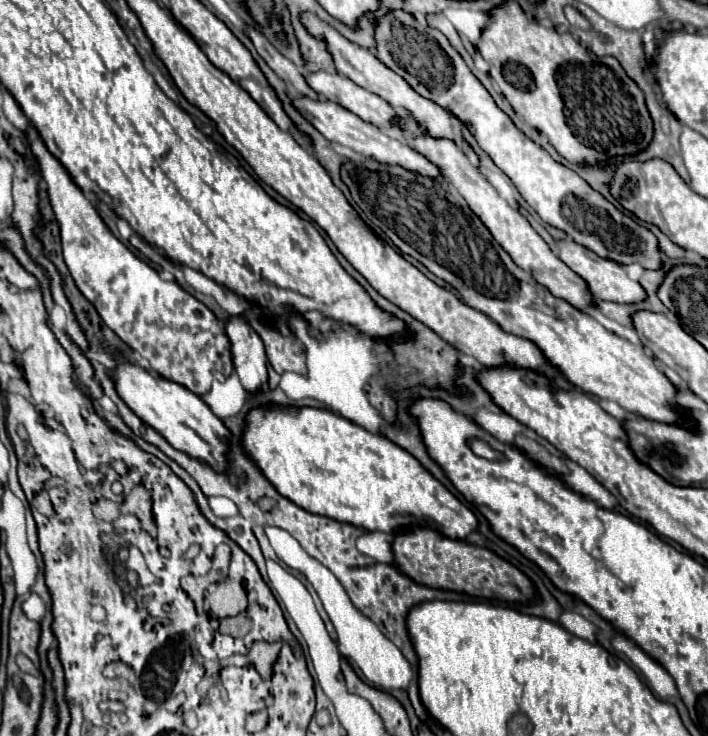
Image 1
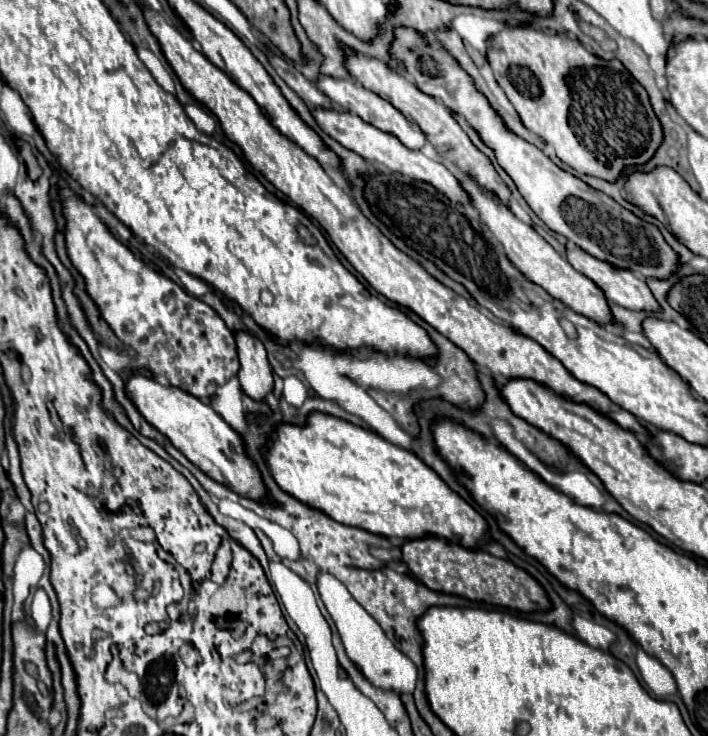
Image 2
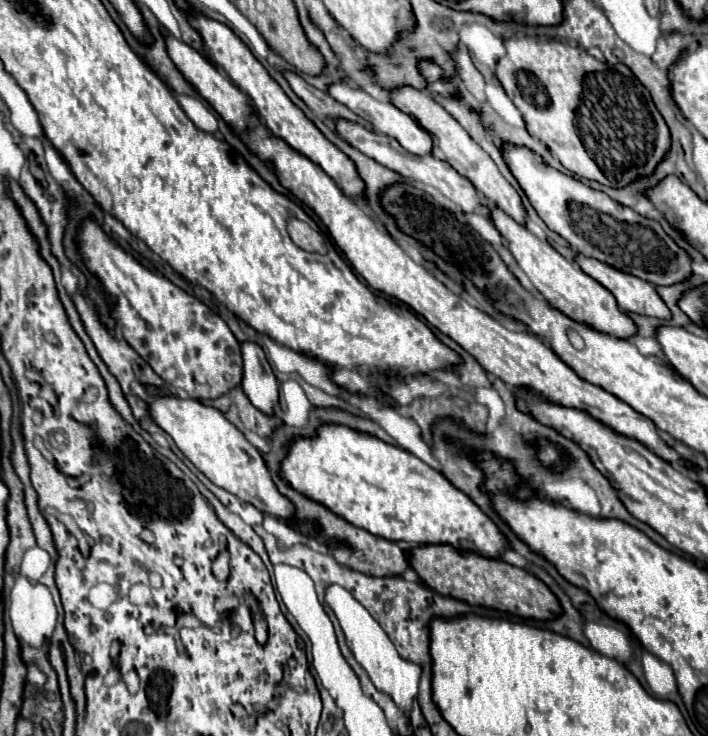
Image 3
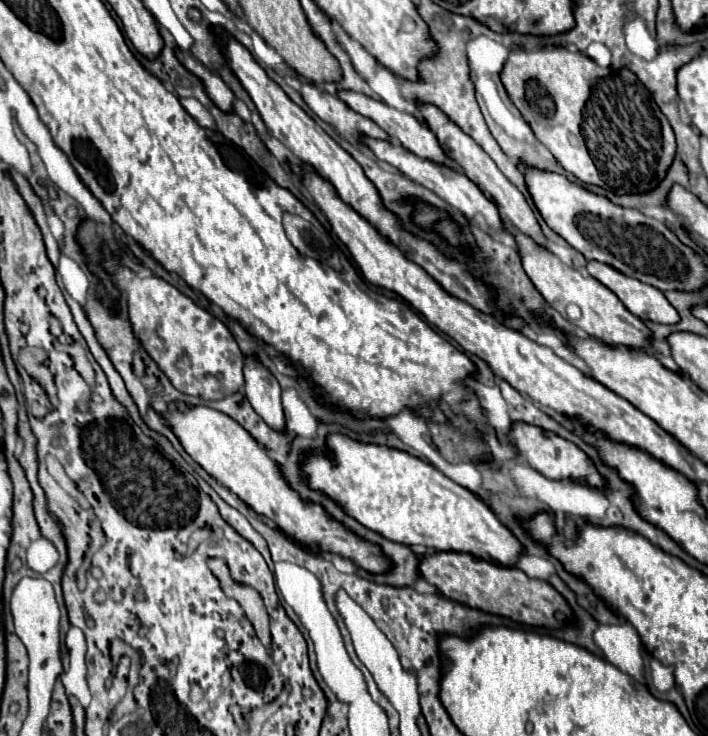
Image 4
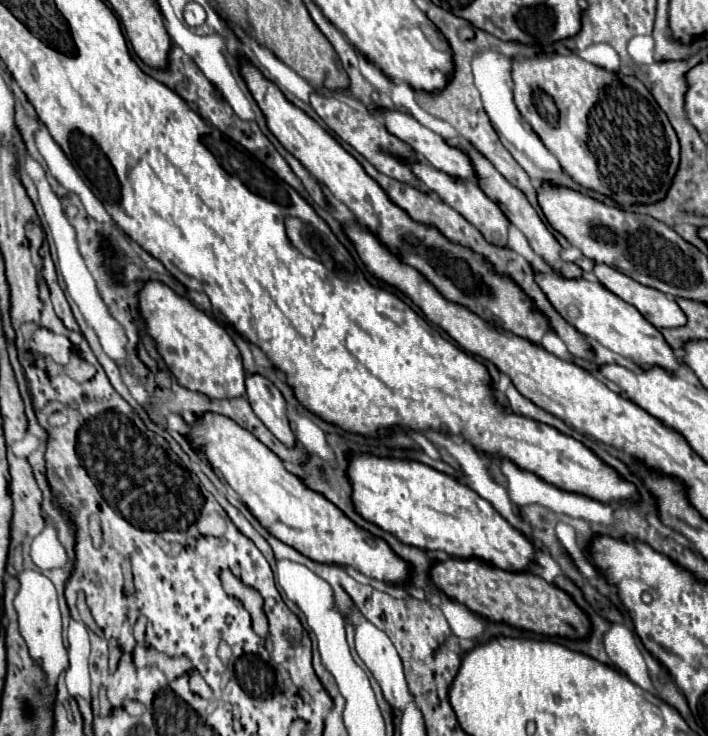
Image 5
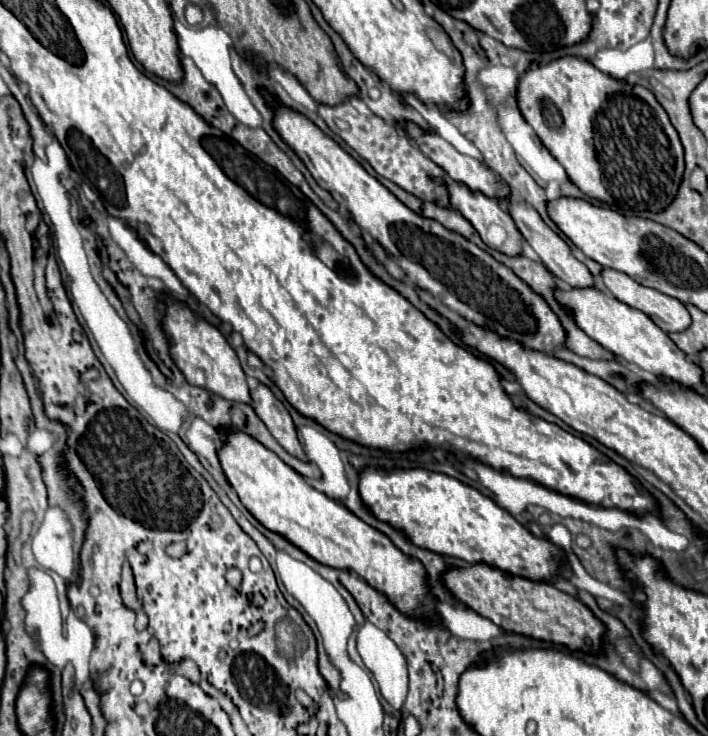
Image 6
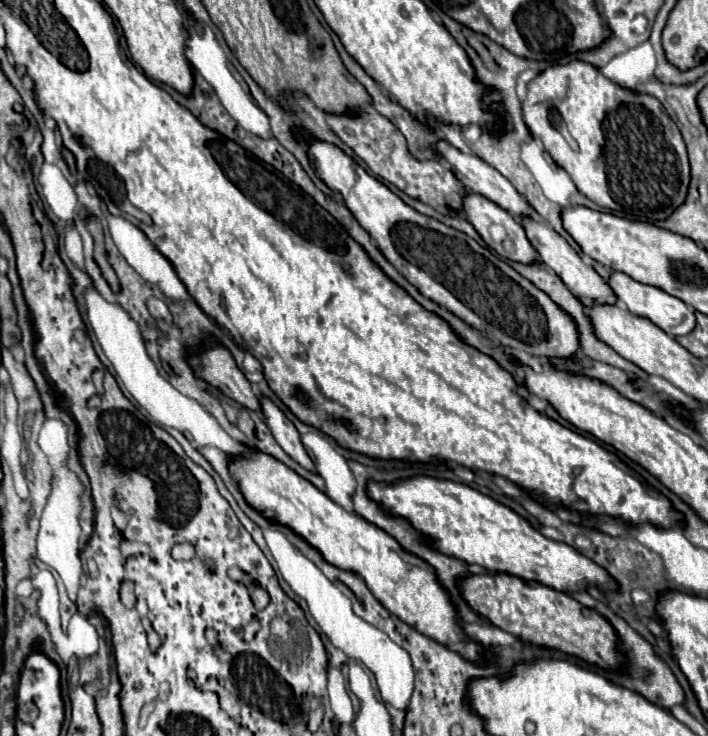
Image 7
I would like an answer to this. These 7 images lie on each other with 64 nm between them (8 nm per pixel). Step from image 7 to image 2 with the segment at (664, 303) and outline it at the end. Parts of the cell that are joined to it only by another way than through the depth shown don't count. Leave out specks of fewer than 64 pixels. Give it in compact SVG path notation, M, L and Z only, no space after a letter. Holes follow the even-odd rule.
M572 242L566 244L566 260L572 264L574 270L578 270L578 272L584 274L586 278L590 278L590 280L604 292L604 296L606 296L608 302L618 304L618 306L624 306L624 308L630 308L630 310L648 310L648 312L660 310L660 306L658 306L658 302L654 300L654 296L652 296L650 288L646 286L646 282L640 280L640 278L634 278L632 272L622 270L622 268L616 268L616 266L604 262L604 260L598 260L598 258L594 258L594 256L588 254L588 252L584 252L582 248L578 248L578 246L572 244Z

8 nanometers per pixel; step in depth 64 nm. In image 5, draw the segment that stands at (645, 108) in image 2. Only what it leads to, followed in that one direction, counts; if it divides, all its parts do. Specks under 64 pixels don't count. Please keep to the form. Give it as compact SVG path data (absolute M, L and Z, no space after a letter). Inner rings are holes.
M544 54L544 56L532 56L532 58L514 58L512 60L512 82L514 82L514 88L512 88L514 90L514 100L516 100L516 106L518 106L520 114L528 120L528 124L540 136L540 140L544 142L544 146L558 158L562 170L568 172L574 182L578 182L584 188L596 190L596 192L600 192L604 196L610 196L612 200L620 202L620 206L628 206L628 204L634 204L634 202L638 202L638 204L650 204L650 202L656 202L656 200L664 198L664 194L666 194L666 190L670 186L670 180L672 180L672 176L676 174L676 168L678 168L680 144L678 144L676 132L670 126L666 114L660 110L660 106L652 98L650 90L636 76L628 76L628 74L620 74L620 72L608 72L604 68L598 68L598 66L582 60L576 54L568 54L568 56L562 56L562 54L546 56Z

